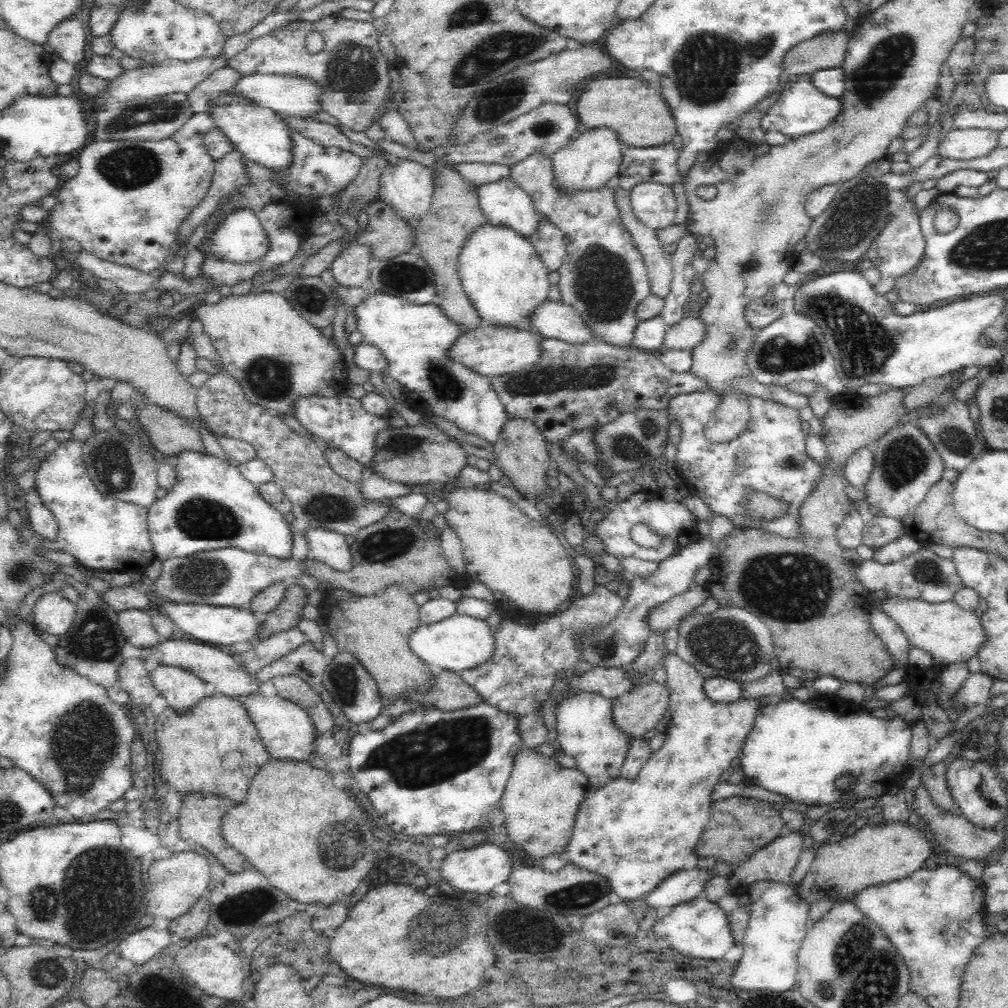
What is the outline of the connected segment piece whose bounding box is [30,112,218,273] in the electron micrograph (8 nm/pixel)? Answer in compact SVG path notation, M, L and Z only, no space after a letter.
M209 112L194 113L187 121L186 124L168 139L159 141L127 141L127 140L103 140L96 141L95 143L88 144L76 156L78 161L78 172L69 179L61 181L59 188L54 192L56 197L56 204L46 209L46 216L37 223L36 230L30 232L31 236L41 235L47 236L51 242L56 239L72 239L76 240L78 249L84 249L99 259L106 260L111 263L121 264L141 270L145 273L154 271L160 264L164 263L164 258L171 250L172 242L176 240L176 233L183 220L187 217L189 212L200 204L203 196L206 196L210 185L212 184L215 163L214 159L208 155L208 151L204 146L204 138L211 130L218 129L214 122L214 117Z

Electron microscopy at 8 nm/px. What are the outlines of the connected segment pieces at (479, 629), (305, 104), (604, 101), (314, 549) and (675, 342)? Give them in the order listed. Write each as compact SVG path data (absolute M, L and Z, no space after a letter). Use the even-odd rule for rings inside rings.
M454 614L440 622L421 623L408 636L408 647L414 655L434 670L453 671L459 674L490 660L494 652L494 637L485 620Z
M241 75L230 91L238 97L250 99L250 103L258 106L274 109L279 115L289 114L290 116L301 116L311 118L318 110L322 110L322 105L318 101L320 87L310 83L310 79L300 76L280 76L280 75Z
M600 78L586 84L576 103L576 116L581 129L606 128L619 137L622 144L648 148L678 138L666 99L650 84L636 78Z
M308 528L304 531L309 555L334 570L344 572L350 568L350 549L344 535L330 528Z
M696 317L682 318L680 322L666 329L662 351L692 351L706 337L706 326Z

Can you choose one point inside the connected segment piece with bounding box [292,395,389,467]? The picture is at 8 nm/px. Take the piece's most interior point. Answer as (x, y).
(342, 422)

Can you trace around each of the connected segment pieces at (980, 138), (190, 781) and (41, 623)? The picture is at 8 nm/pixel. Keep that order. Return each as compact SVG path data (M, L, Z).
M954 127L945 138L942 139L935 149L934 153L944 157L945 159L954 160L972 160L977 158L982 158L986 156L989 152L992 152L998 146L999 132L994 132L988 129L982 128L966 128L962 130L960 128Z
M220 694L217 697L201 698L189 711L181 714L165 710L155 722L155 734L158 752L161 756L160 780L168 787L174 787L174 790L180 792L178 794L180 796L192 793L226 796L226 798L234 800L236 804L244 803L250 782L256 776L258 768L268 762L269 754L262 744L254 723L246 715L246 709L242 707L242 703L231 696Z
M61 592L44 593L35 602L30 620L39 631L64 634L74 622L76 606Z

